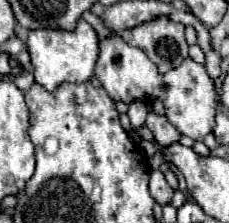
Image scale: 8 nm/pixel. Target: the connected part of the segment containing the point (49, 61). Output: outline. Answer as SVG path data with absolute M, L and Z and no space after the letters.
M80 18L76 22L76 28L72 32L64 30L64 28L38 28L38 30L30 30L28 38L26 38L26 48L28 48L28 54L30 54L30 62L34 66L34 82L40 84L40 86L44 86L48 92L52 92L62 82L82 84L82 82L86 82L86 80L92 78L92 74L94 74L94 62L96 62L96 56L98 56L98 36L92 30L92 26L86 20Z

